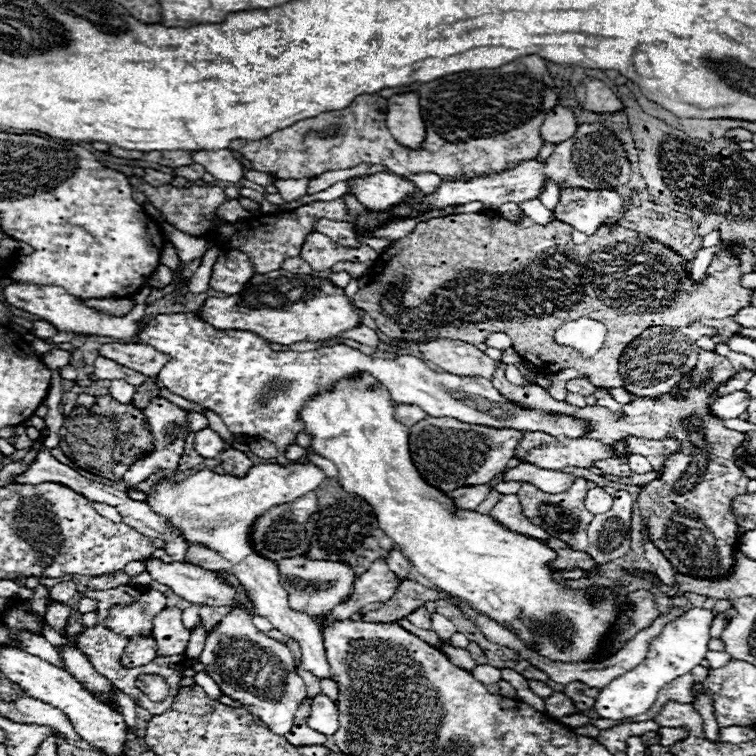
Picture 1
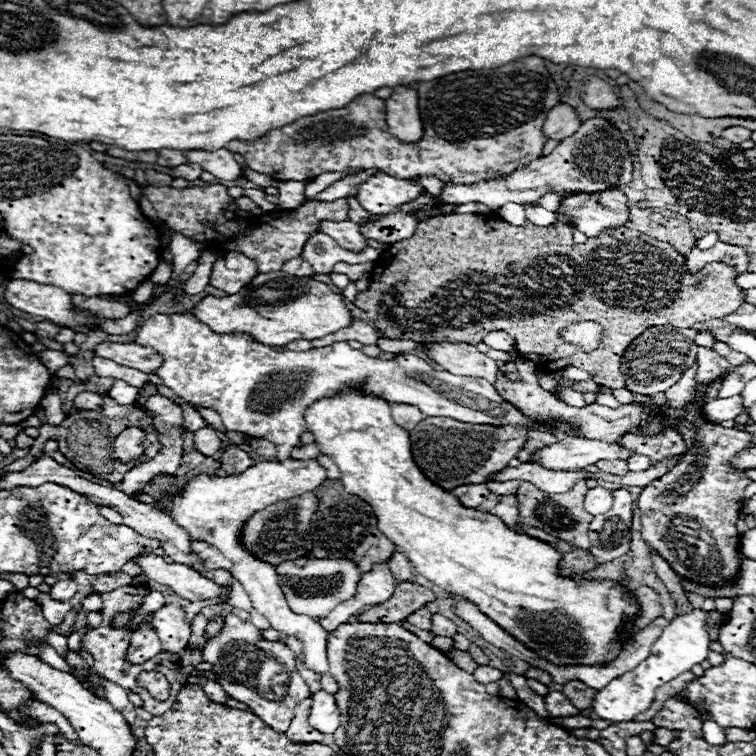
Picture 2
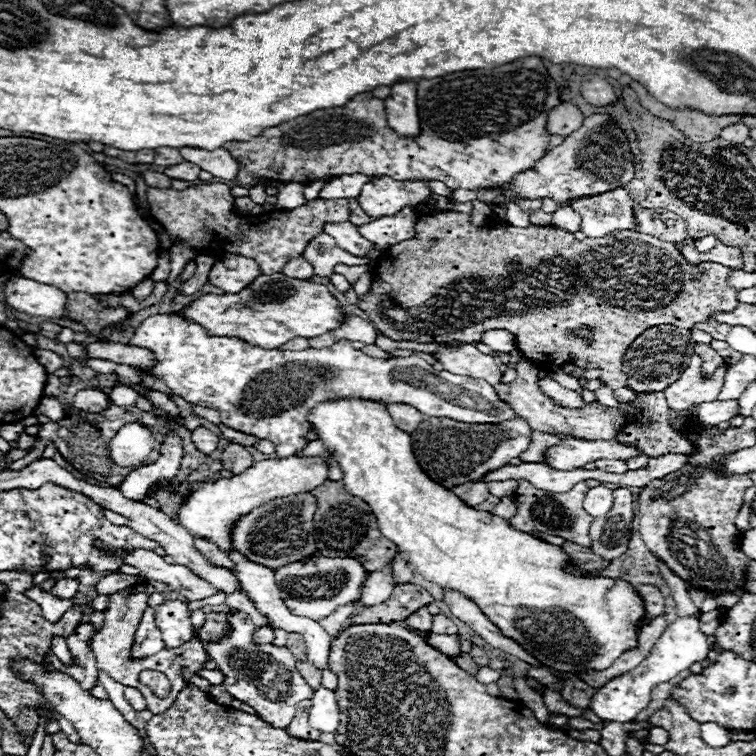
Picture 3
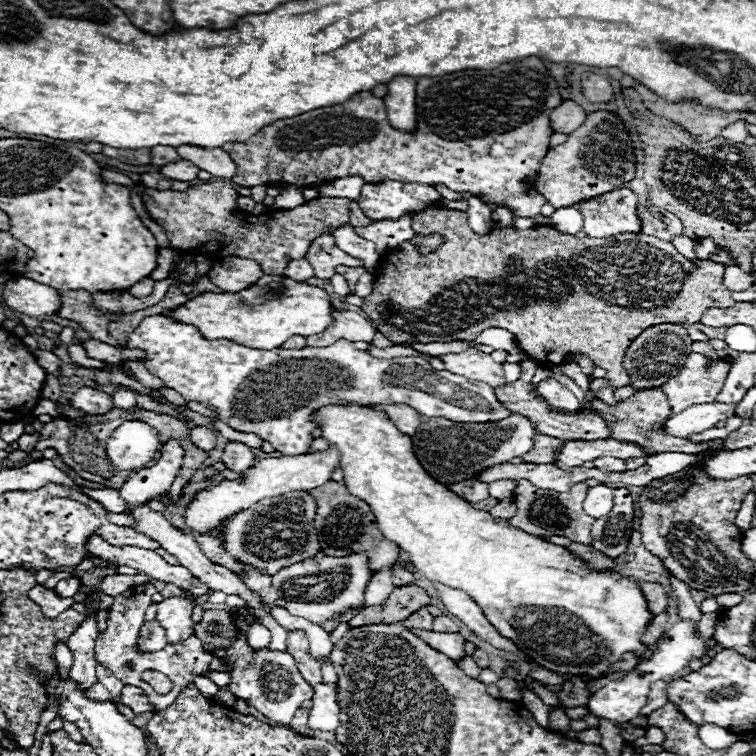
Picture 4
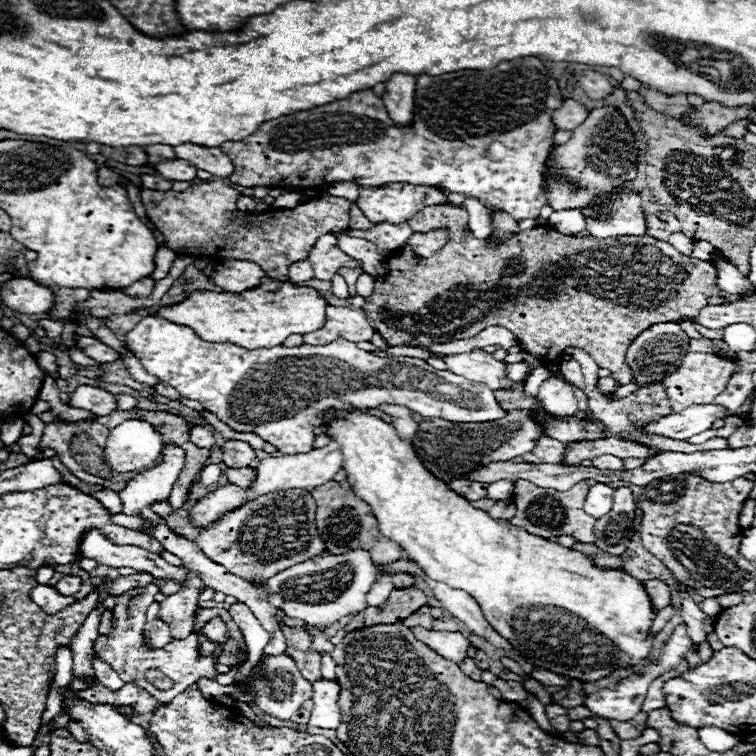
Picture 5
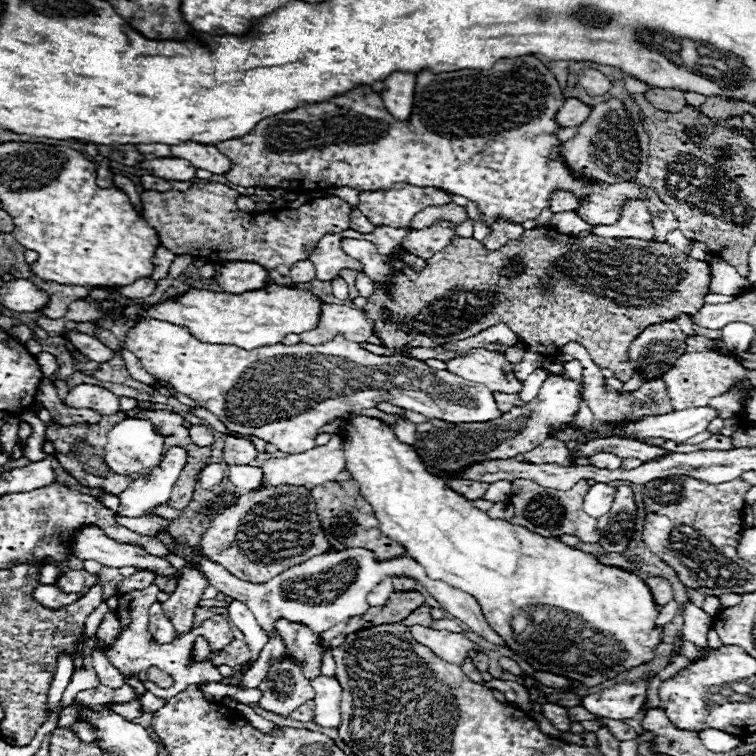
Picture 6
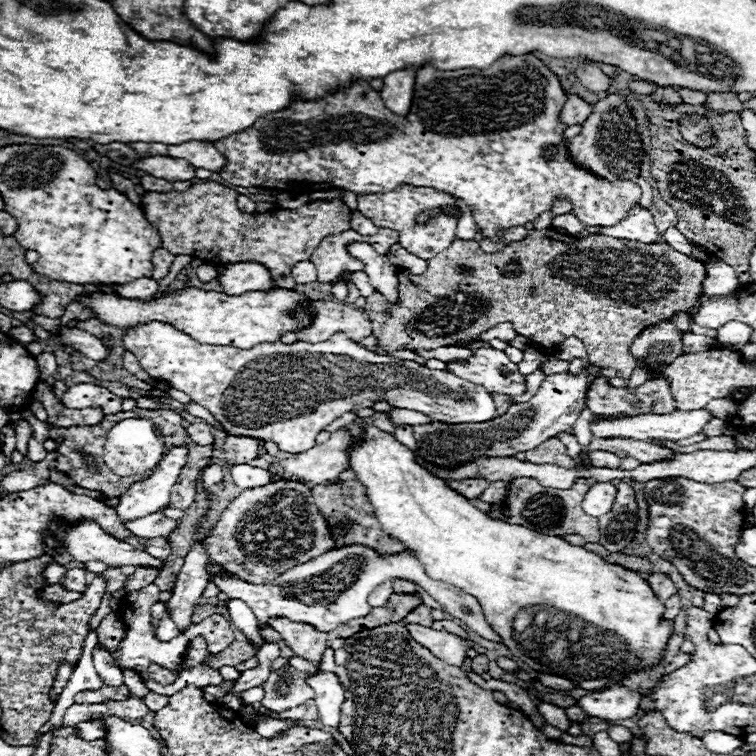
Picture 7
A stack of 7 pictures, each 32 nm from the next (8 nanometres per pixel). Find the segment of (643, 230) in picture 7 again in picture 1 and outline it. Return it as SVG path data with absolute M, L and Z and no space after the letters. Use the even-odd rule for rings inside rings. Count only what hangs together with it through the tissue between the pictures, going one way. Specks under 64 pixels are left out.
M562 188L554 218L592 236L600 224L616 224L622 212L622 198L614 190Z

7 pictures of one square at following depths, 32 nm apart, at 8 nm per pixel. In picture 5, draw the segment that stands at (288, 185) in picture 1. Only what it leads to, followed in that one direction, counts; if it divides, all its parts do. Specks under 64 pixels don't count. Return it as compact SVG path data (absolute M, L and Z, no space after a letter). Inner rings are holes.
M286 190L276 198L276 202L272 206L274 208L292 208L292 206L298 206L300 198L302 198L302 194L298 190Z

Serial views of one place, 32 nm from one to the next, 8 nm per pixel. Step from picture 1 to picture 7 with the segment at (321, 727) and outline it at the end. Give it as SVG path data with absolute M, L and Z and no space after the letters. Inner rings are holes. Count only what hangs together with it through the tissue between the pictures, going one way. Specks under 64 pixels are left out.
M316 674L308 678L308 684L314 688L314 700L318 706L318 722L324 726L340 724L340 706L344 702L344 688L336 674Z

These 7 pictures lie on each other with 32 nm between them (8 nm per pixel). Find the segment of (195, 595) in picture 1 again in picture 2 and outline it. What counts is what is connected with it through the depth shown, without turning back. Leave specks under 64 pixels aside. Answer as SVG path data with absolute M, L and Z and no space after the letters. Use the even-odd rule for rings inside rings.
M144 554L134 558L142 566L142 572L160 584L170 586L178 596L190 600L190 602L200 602L206 598L222 598L226 602L230 598L230 590L218 586L210 578L202 576L190 566L184 564L168 564L160 556L154 554Z

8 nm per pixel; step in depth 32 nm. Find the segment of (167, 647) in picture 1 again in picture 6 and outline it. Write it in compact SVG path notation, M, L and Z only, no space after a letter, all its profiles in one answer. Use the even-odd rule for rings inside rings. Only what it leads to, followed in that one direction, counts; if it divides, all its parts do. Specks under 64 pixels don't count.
M184 566L176 592L170 594L170 598L166 602L162 602L164 616L172 622L176 636L188 634L192 630L194 608L198 606L200 596L206 586L208 584L206 584L202 572L198 572L196 568Z

